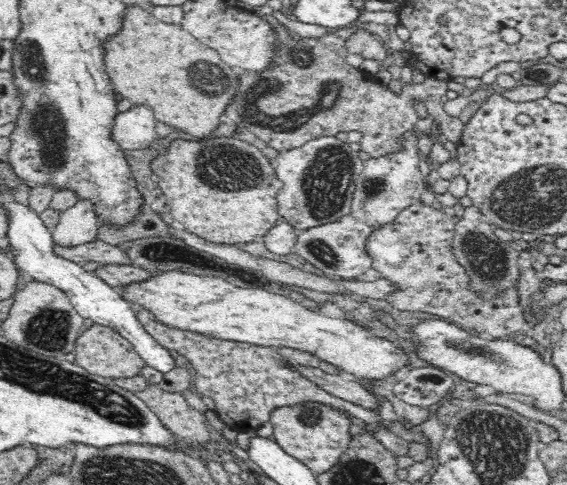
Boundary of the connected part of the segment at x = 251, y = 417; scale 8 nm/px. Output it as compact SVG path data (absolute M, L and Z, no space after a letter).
M135 306L138 321L158 345L168 351L178 351L186 357L195 370L195 390L199 395L210 396L216 403L215 412L227 426L237 431L260 429L270 421L274 410L282 406L300 405L301 402L319 402L334 409L347 412L366 425L378 425L382 418L375 410L363 408L359 404L336 397L316 385L312 379L292 369L276 348L255 346L244 342L224 341L202 334L180 330L156 321L153 315L142 307Z

